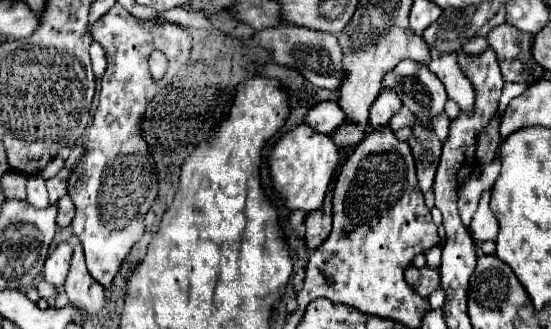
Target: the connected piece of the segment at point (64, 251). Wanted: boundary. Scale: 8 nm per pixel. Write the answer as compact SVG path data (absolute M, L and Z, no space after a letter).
M67 242L59 244L59 246L49 254L49 258L45 260L43 278L45 278L47 282L55 284L57 288L63 286L63 282L65 282L65 278L67 278L71 254L73 254L73 248L71 248Z

